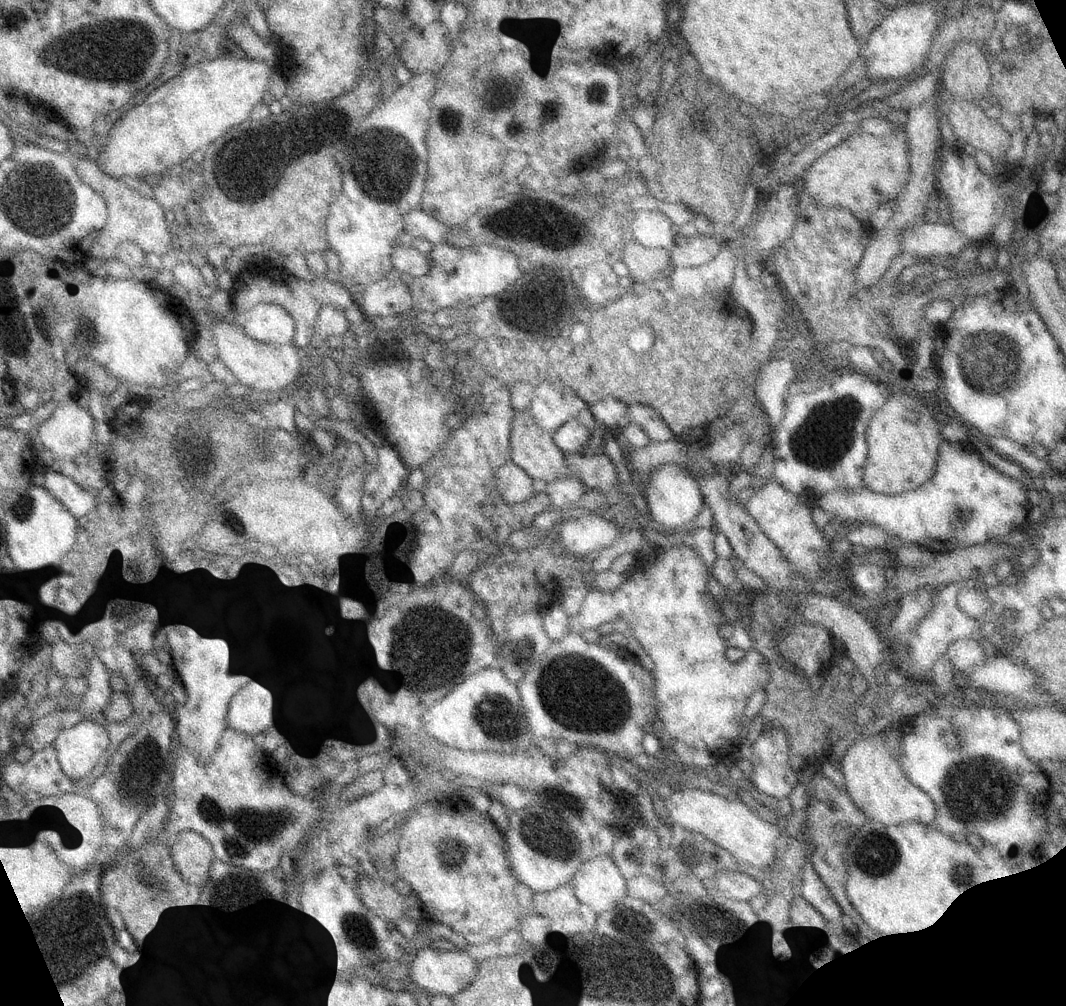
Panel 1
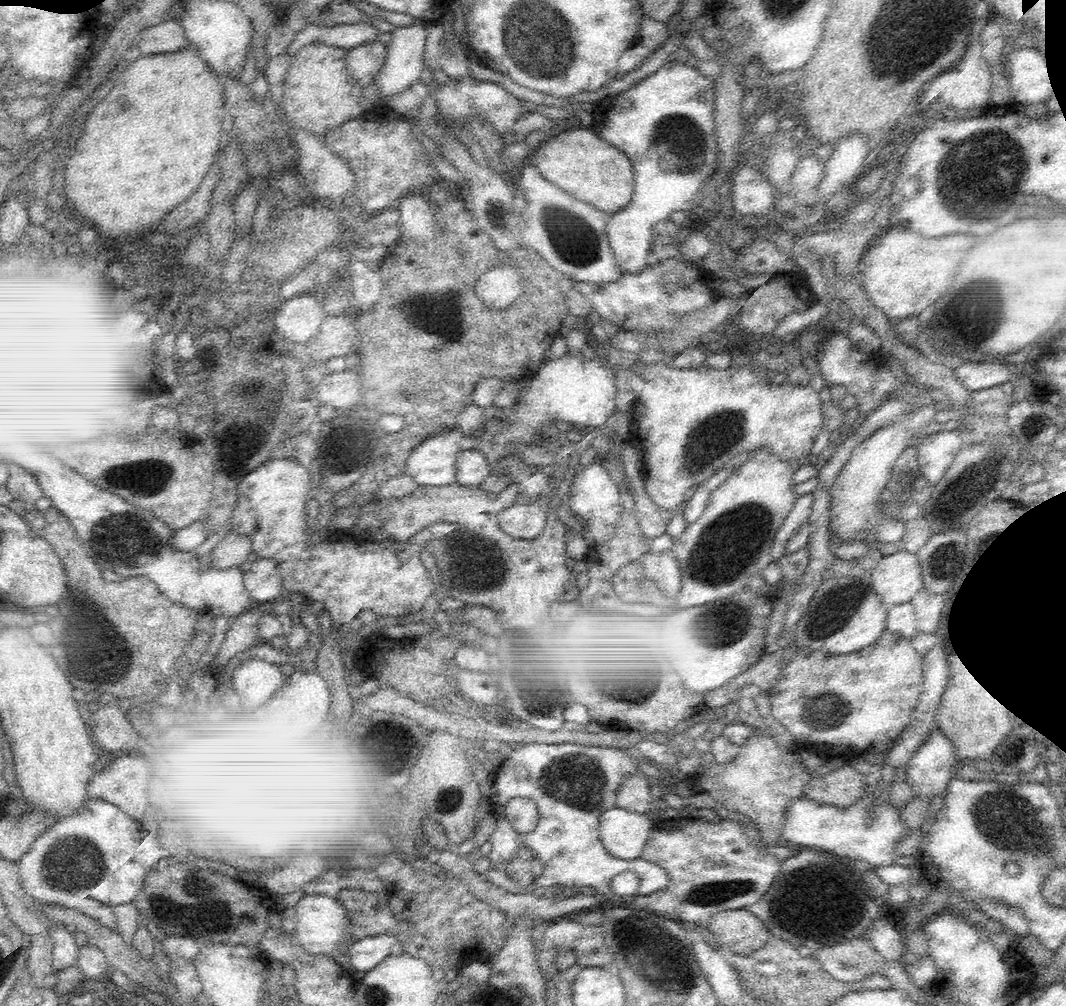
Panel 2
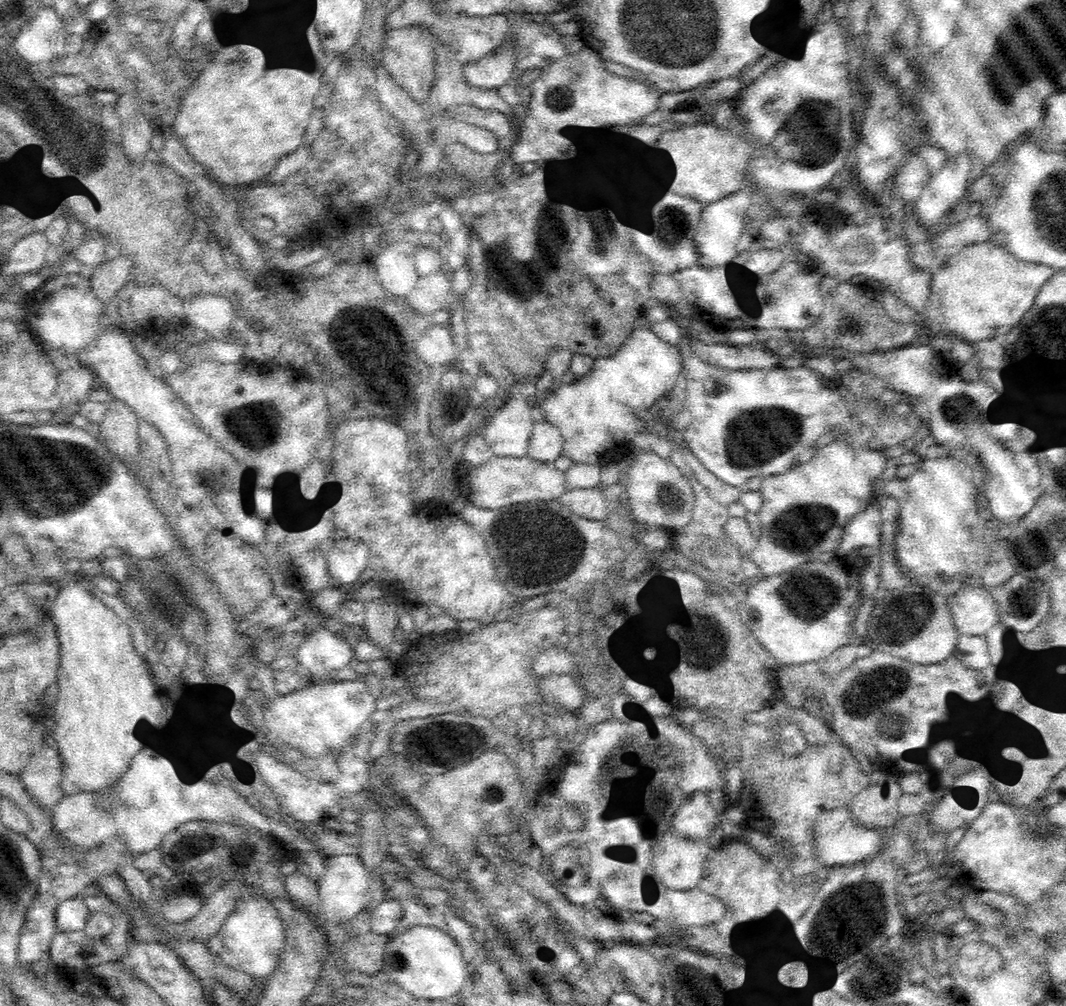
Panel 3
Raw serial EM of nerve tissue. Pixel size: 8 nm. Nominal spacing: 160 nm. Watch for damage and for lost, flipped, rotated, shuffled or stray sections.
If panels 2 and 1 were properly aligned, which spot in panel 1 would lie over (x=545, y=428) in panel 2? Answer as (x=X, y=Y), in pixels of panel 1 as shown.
(x=628, y=476)

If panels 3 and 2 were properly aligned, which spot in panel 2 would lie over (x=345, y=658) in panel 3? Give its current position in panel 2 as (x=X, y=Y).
(x=272, y=674)

